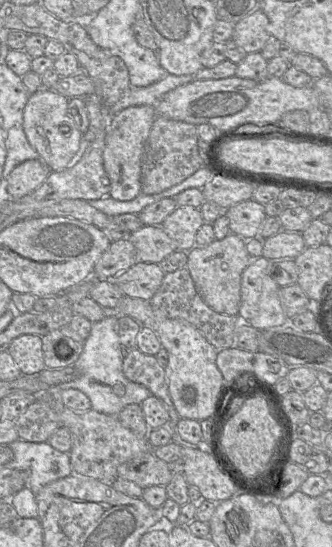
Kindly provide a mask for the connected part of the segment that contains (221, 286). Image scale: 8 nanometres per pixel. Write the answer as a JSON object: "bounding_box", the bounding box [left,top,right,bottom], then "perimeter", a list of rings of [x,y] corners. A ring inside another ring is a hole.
{"bounding_box":[186,233,250,316],"perimeter":[[[230,233],[205,247],[194,246],[188,252],[186,267],[203,301],[215,312],[233,316],[239,313],[242,274],[250,262],[246,240]]]}

